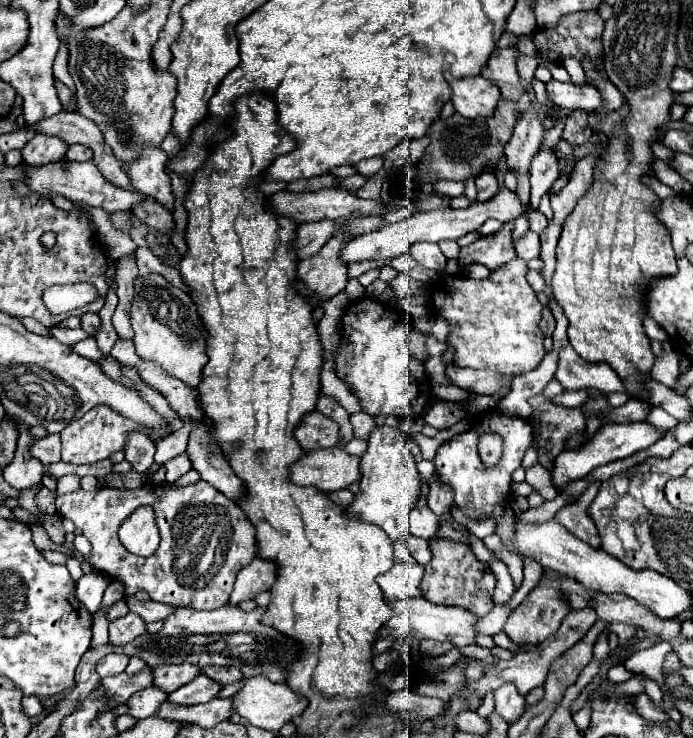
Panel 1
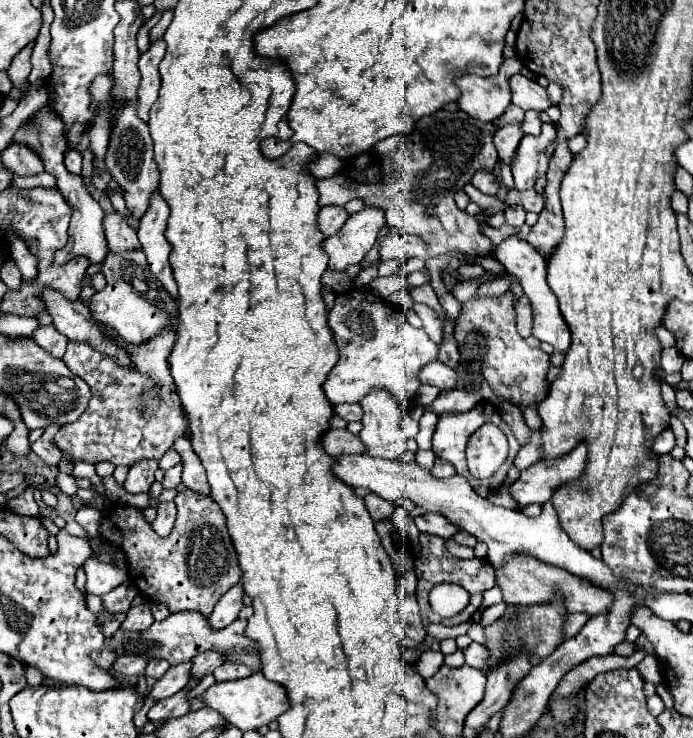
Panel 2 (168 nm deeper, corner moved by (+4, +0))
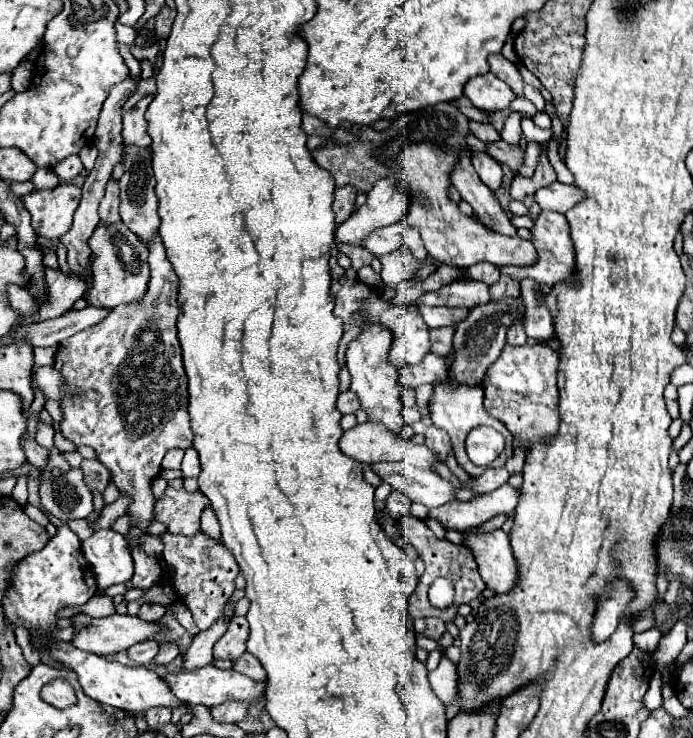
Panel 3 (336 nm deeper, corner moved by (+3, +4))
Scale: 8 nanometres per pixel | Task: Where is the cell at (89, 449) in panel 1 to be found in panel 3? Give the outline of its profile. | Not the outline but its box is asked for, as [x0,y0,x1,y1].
[55,233,191,589]

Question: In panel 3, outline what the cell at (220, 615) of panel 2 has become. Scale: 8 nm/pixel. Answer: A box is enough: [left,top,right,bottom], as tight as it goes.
[183,589,245,671]

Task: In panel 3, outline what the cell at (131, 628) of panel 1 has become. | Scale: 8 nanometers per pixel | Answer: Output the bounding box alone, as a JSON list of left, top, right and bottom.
[139,603,167,623]

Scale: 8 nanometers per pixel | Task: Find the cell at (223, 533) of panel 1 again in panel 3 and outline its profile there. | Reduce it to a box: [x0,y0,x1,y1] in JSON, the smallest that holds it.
[159,531,239,631]

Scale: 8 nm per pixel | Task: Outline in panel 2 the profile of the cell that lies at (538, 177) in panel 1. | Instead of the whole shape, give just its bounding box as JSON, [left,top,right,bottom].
[512,123,556,189]

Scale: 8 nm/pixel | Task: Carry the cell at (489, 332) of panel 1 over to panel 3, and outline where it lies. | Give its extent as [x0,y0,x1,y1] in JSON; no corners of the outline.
[483,345,559,449]

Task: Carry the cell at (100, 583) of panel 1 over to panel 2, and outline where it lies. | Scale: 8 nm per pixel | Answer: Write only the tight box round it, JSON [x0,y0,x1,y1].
[84,551,128,595]

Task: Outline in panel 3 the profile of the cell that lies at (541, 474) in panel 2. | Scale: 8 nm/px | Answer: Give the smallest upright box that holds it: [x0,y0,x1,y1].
[429,483,521,533]

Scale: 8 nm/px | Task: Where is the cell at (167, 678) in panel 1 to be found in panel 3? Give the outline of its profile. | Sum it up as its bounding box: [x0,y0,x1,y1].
[213,617,249,661]

